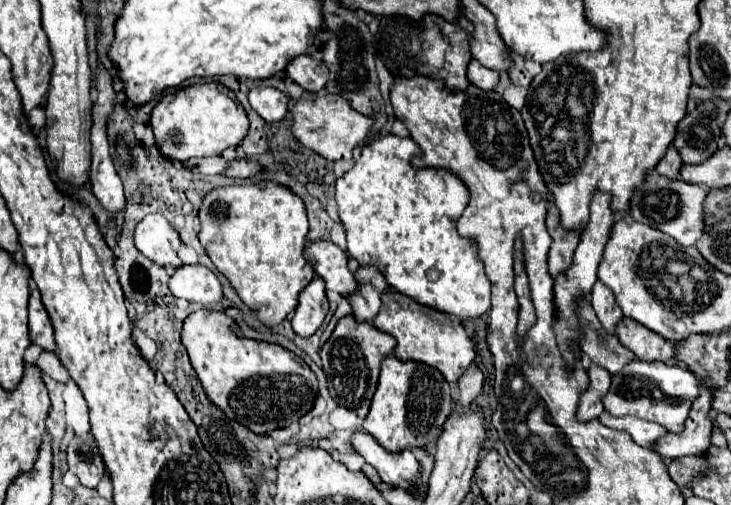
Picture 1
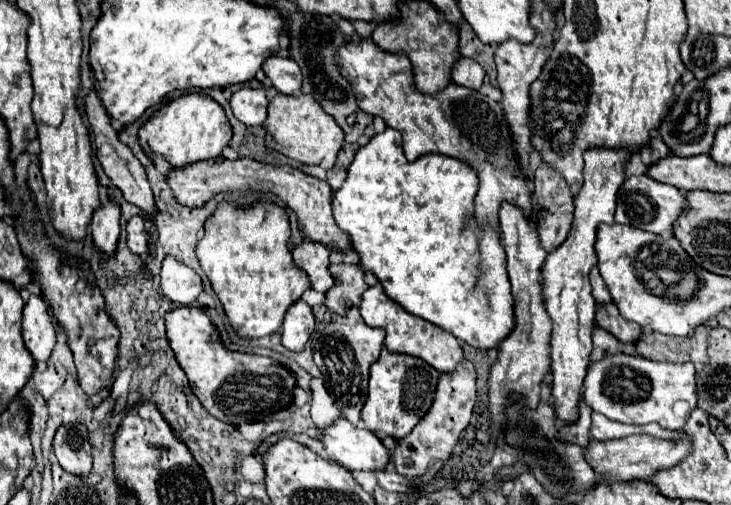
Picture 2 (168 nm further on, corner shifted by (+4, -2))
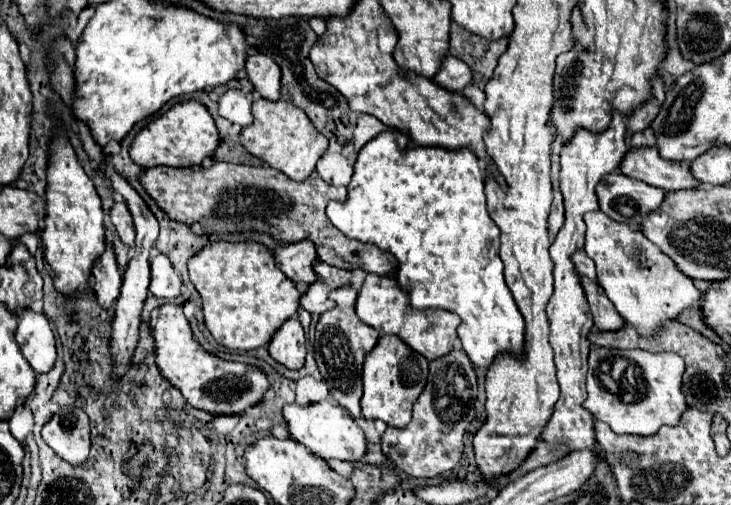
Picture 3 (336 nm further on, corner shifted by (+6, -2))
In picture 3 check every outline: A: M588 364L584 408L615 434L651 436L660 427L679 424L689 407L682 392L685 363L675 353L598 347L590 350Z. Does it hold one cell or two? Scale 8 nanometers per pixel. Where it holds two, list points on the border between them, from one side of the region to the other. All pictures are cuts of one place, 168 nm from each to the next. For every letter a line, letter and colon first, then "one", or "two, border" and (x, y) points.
A: one

